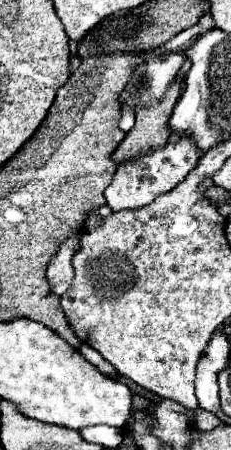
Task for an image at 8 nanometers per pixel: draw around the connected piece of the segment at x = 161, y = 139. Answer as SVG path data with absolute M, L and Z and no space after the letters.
M176 78L168 86L168 90L162 96L162 102L158 102L158 106L152 106L152 108L138 106L134 128L126 134L124 142L118 146L118 150L112 156L116 160L116 164L122 164L130 158L138 158L140 154L146 154L168 142L168 138L172 136L168 120L180 98L180 90L182 90L182 80Z

